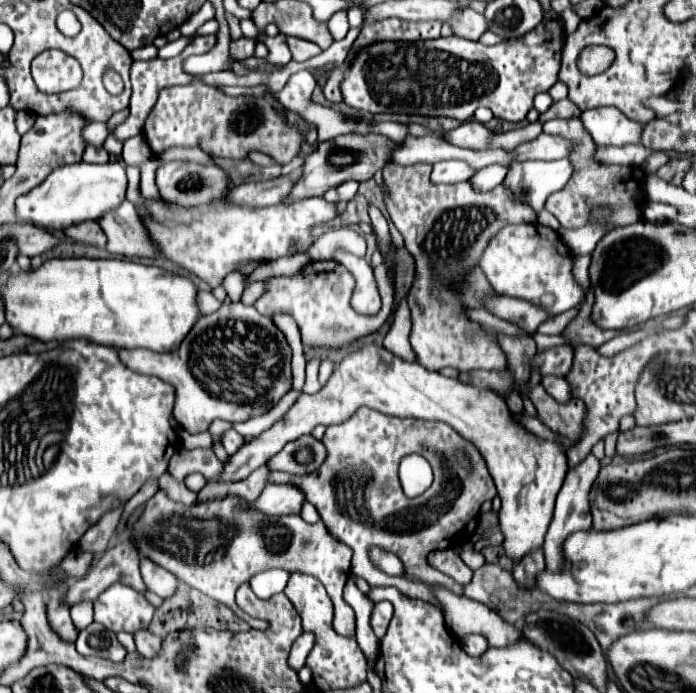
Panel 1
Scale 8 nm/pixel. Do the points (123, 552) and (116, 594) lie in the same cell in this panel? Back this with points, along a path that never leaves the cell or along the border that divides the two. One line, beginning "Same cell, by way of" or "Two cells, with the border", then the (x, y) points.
Two cells, with the border (92, 602), (95, 602), (103, 591), (106, 591), (115, 583), (128, 585), (135, 589), (135, 591), (144, 594)

